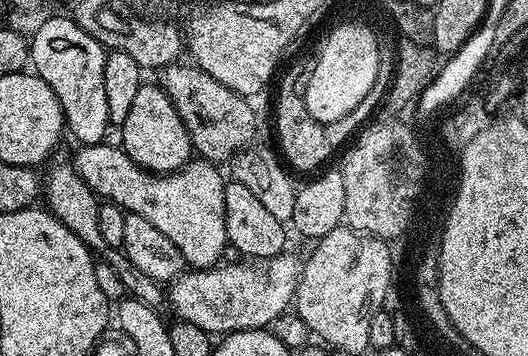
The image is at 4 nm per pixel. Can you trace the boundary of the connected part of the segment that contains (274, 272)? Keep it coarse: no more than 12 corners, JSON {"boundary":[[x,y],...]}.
{"boundary":[[303,260],[187,270],[165,300],[212,334],[266,329],[292,307]]}

